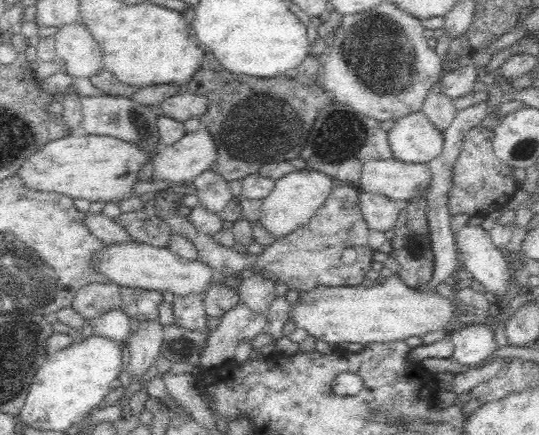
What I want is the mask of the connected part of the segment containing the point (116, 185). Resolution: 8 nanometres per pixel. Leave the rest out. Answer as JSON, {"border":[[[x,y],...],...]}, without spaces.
{"border":[[[78,131],[42,145],[20,165],[16,175],[25,187],[35,191],[63,193],[73,199],[105,204],[110,201],[117,205],[119,201],[132,196],[133,185],[142,180],[140,169],[151,156],[134,143]]]}

